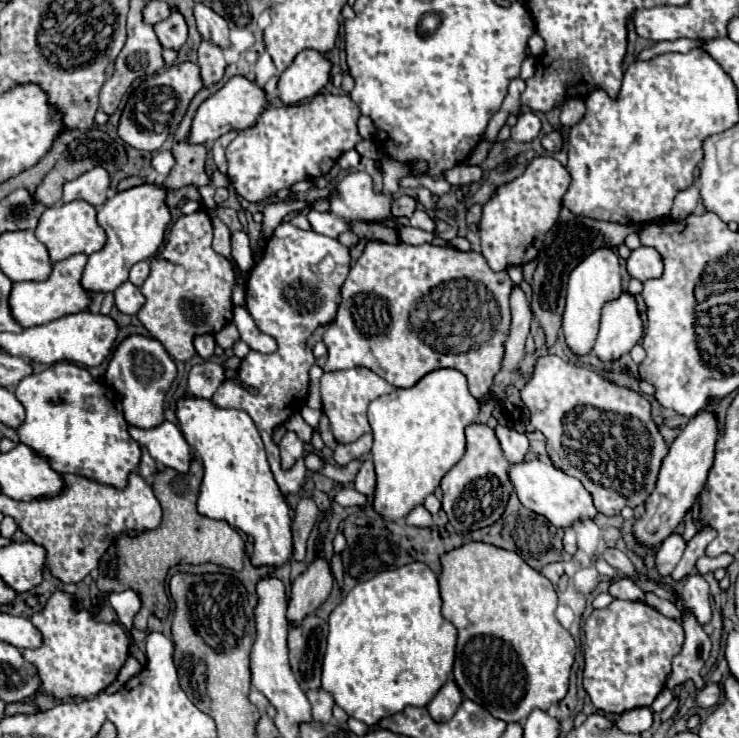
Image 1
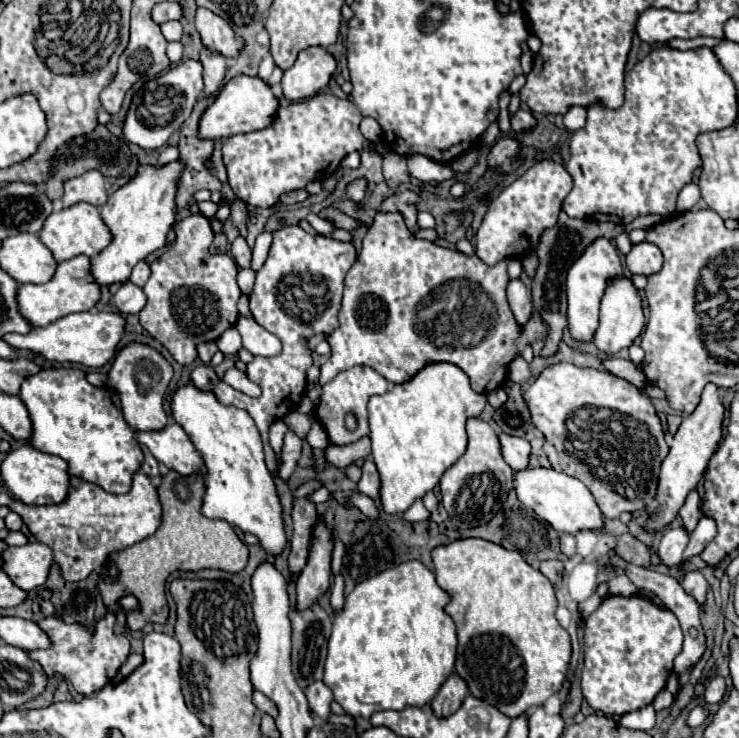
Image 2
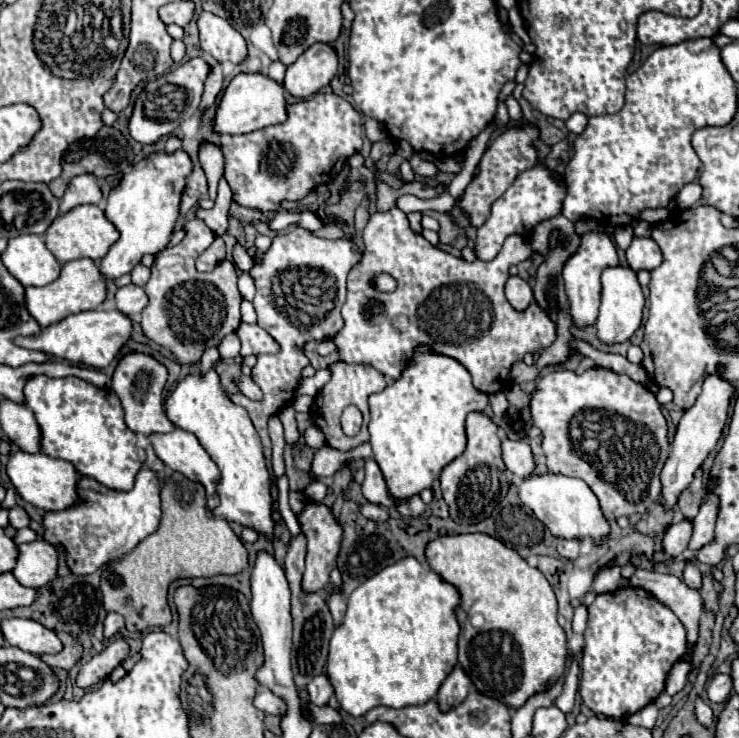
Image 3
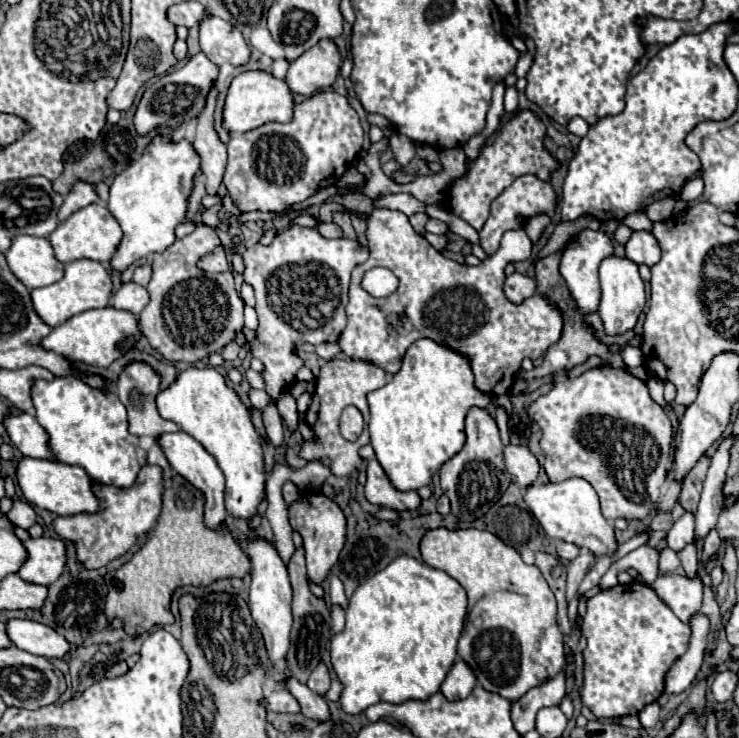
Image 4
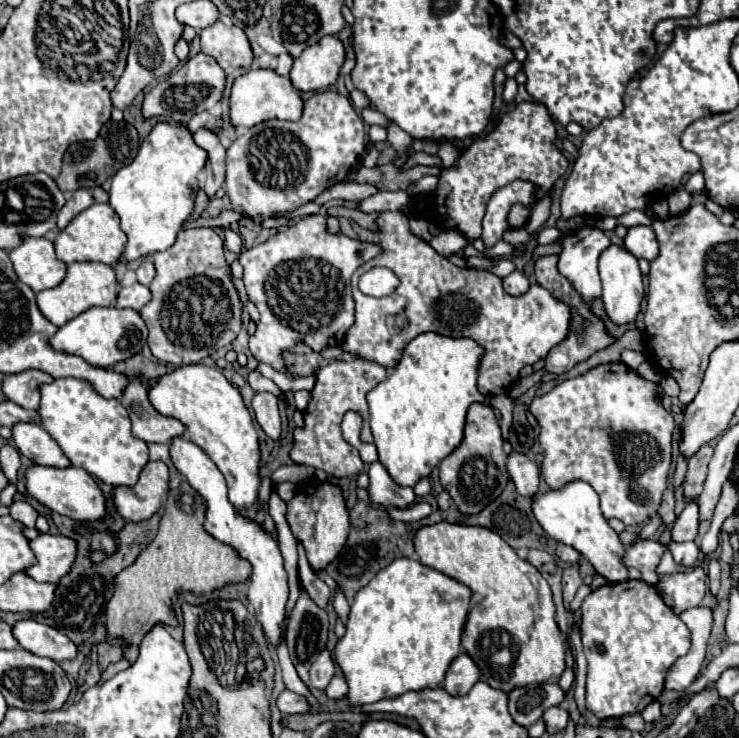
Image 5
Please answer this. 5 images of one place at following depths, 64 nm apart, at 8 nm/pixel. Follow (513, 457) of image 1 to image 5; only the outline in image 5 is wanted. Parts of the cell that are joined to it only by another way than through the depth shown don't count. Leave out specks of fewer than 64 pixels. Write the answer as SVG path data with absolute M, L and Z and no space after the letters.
M512 450L508 454L508 474L512 476L514 484L516 484L516 490L522 494L522 496L532 496L538 492L538 480L540 480L540 470L536 466L536 462L522 454L522 452L516 452Z

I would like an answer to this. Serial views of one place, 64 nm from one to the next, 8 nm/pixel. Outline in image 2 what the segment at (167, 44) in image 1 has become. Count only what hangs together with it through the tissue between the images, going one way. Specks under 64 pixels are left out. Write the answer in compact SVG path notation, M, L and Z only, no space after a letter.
M170 20L160 24L160 32L168 42L180 42L182 38L182 24L178 20Z

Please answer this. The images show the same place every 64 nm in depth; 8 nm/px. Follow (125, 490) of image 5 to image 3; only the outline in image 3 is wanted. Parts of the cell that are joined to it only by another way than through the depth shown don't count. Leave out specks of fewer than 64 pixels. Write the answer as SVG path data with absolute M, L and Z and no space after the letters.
M148 468L136 474L134 488L128 492L108 490L96 480L82 476L76 482L76 494L76 504L42 514L42 538L56 548L62 546L66 566L72 574L92 574L102 564L132 552L134 546L154 534L160 524L160 484L156 474Z

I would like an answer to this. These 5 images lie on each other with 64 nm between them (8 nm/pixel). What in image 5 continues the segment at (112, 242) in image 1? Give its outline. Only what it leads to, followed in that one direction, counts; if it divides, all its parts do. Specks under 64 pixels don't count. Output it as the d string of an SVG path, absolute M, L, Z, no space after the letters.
M158 122L142 142L132 164L118 170L110 186L110 206L120 218L120 228L128 236L122 258L124 262L138 260L152 252L170 248L180 226L188 220L194 208L196 176L206 164L206 152L196 146L186 128Z

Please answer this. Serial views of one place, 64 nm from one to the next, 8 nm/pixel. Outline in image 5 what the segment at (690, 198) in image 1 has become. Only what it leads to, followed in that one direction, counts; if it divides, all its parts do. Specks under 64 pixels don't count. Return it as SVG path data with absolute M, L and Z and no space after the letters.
M700 172L692 174L692 176L688 178L688 182L684 184L684 188L688 188L688 192L692 192L692 194L702 192L702 190L704 190L704 176L702 176Z

